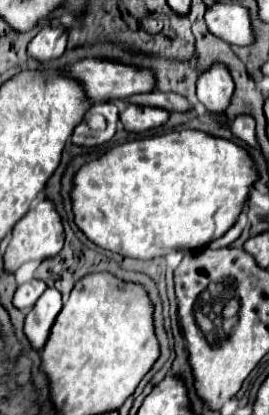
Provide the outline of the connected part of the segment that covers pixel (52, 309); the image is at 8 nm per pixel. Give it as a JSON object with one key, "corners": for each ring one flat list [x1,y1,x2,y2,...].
{"corners":[[47,288,45,294,37,300,37,306,27,314,23,334,29,338,31,348,41,350,49,338,49,330,61,312,61,294,53,288]]}

